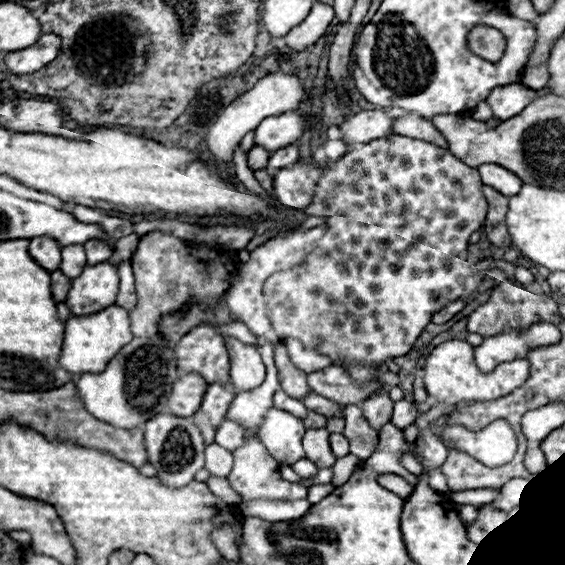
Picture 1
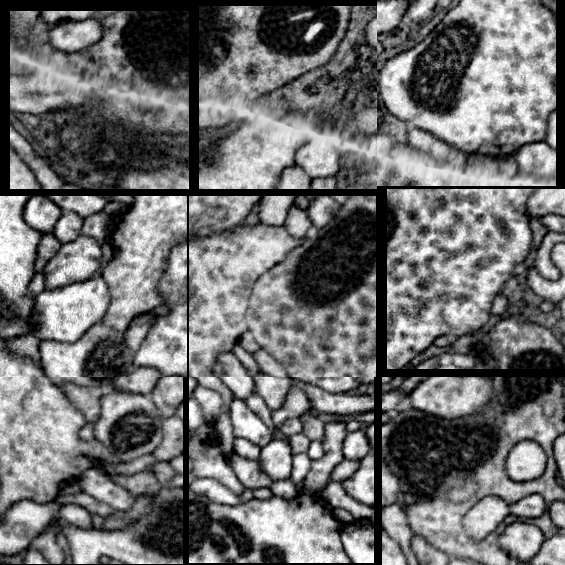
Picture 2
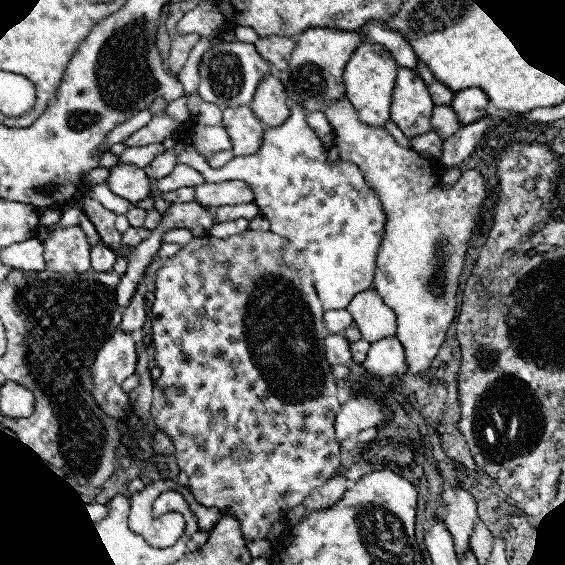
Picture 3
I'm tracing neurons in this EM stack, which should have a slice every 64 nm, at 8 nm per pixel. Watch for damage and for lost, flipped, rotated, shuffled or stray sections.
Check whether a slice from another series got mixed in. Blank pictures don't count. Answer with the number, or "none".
none

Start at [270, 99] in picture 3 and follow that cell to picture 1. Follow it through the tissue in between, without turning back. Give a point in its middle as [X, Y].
[187, 396]

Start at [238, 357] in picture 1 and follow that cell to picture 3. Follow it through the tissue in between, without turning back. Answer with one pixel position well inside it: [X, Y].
[214, 194]

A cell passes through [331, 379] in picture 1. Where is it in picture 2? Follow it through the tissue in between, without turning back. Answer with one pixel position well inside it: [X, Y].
[322, 403]

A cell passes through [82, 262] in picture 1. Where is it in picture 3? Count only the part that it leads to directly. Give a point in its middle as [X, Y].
[442, 120]

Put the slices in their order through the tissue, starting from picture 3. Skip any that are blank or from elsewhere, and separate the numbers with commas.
3, 2, 1

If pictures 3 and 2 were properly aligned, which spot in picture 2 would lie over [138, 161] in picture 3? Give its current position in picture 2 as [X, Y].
[251, 467]

